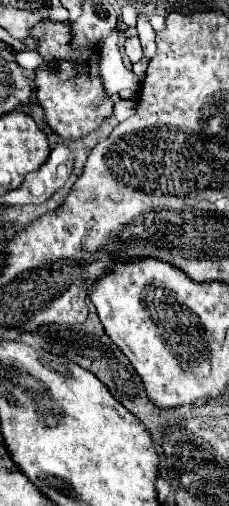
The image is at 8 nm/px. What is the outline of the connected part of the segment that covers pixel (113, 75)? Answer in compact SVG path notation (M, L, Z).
M113 30L113 34L105 40L105 44L101 48L99 72L103 78L103 86L105 86L105 96L109 96L109 98L123 89L138 92L141 88L142 77L137 76L131 68L127 68L121 60L117 30Z

